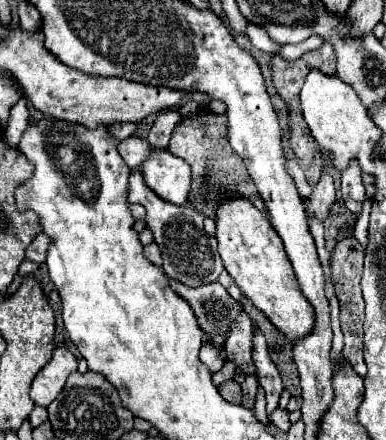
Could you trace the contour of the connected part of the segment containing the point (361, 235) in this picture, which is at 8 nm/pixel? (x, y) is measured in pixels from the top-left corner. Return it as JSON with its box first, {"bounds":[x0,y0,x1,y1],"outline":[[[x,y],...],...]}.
{"bounds":[354,198,370,248],"outline":[[[366,198],[364,208],[362,208],[362,214],[360,214],[360,218],[356,220],[356,226],[354,226],[354,238],[356,238],[364,248],[368,246],[368,218],[370,218],[370,200]]]}

